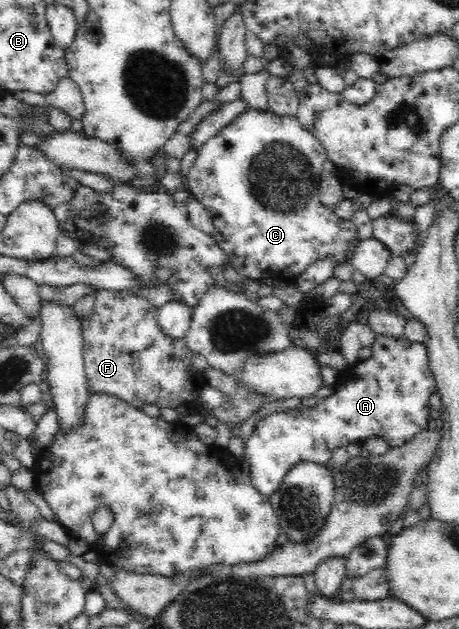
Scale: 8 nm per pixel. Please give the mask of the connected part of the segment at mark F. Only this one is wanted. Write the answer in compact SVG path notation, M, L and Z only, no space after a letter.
M99 289L94 295L92 314L81 318L81 322L88 322L83 361L89 394L106 394L136 409L143 409L147 404L179 411L188 408L192 402L189 385L195 371L192 368L191 352L186 350L184 339L174 340L160 331L156 321L157 307L146 297L123 291L124 298L118 298L116 291L106 289Z

